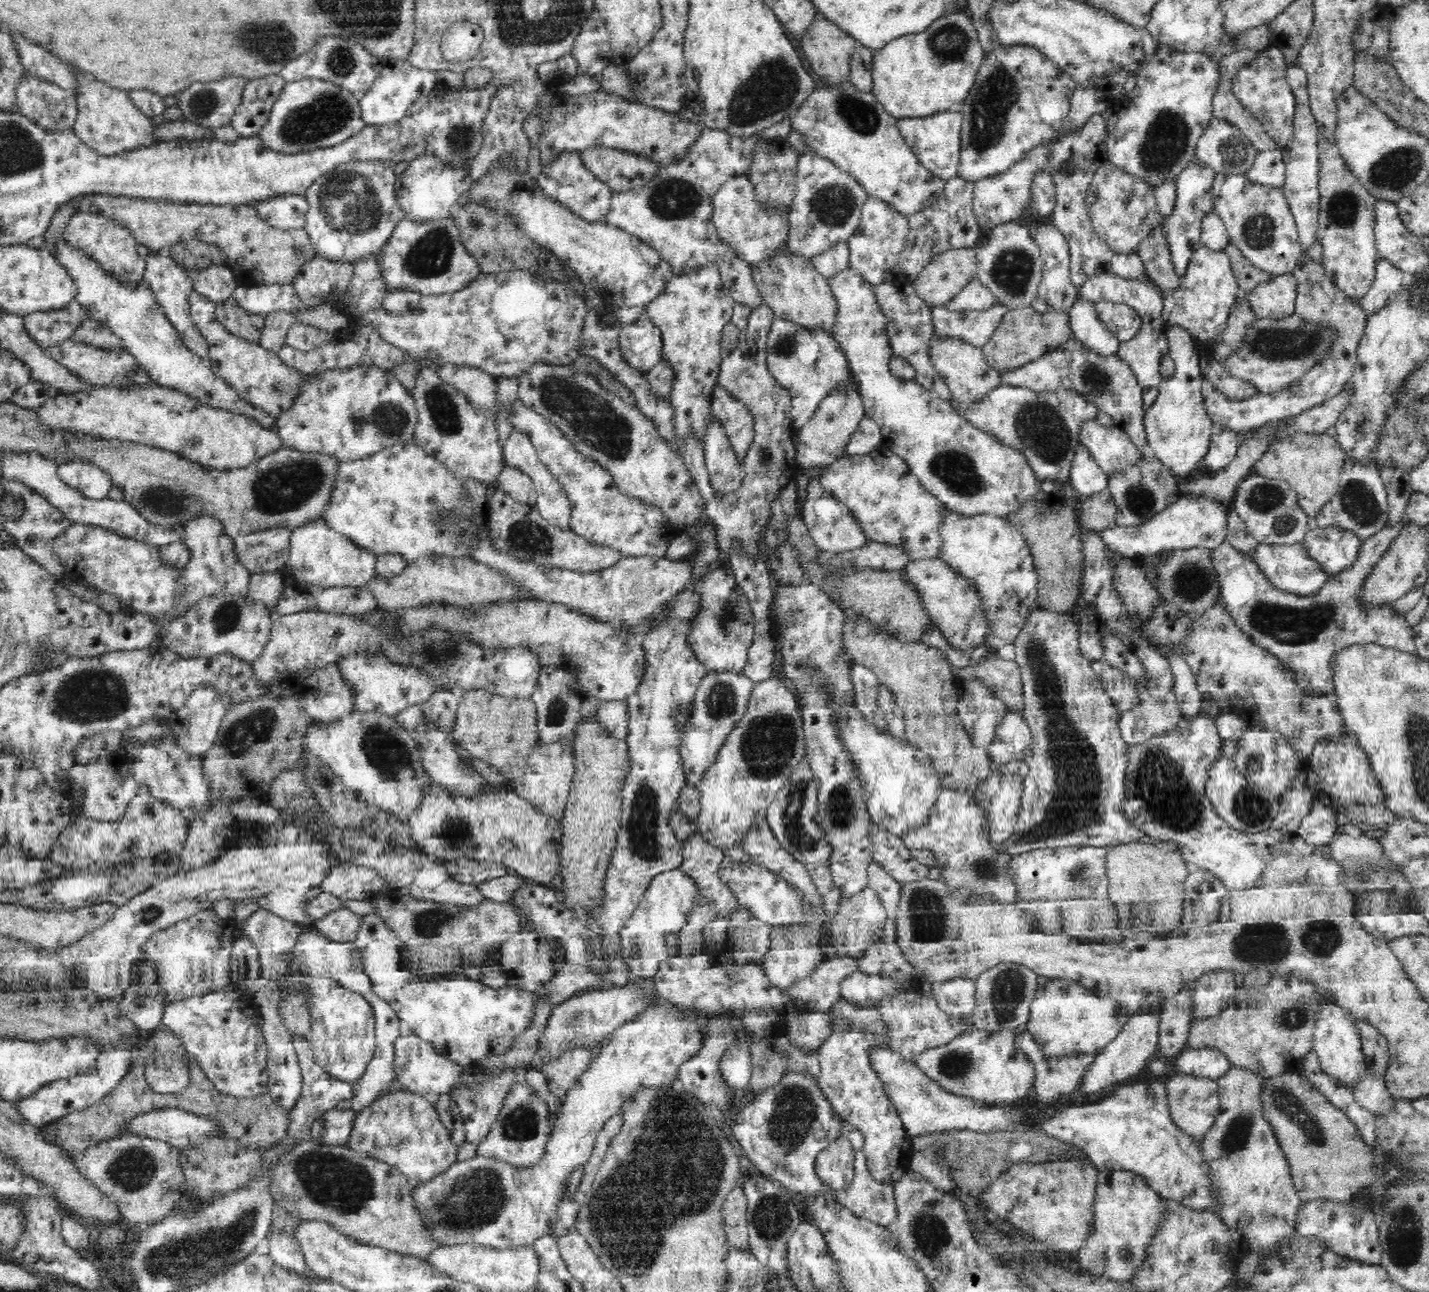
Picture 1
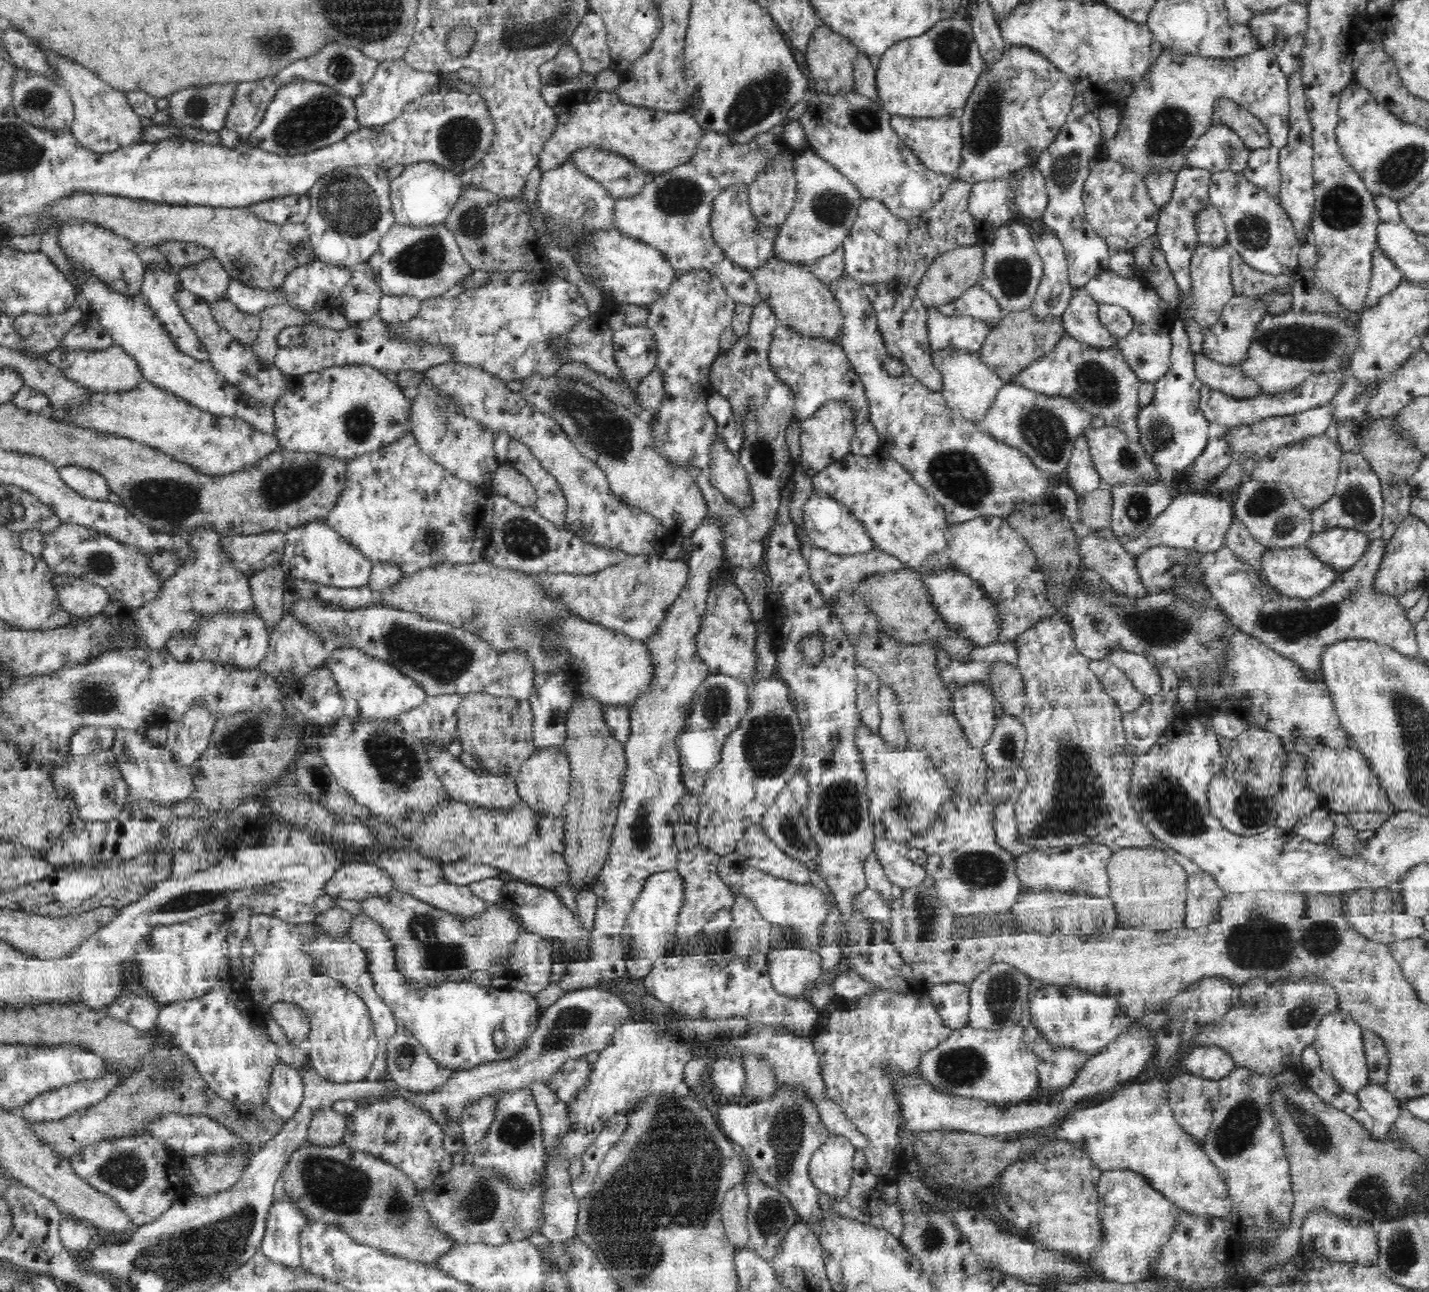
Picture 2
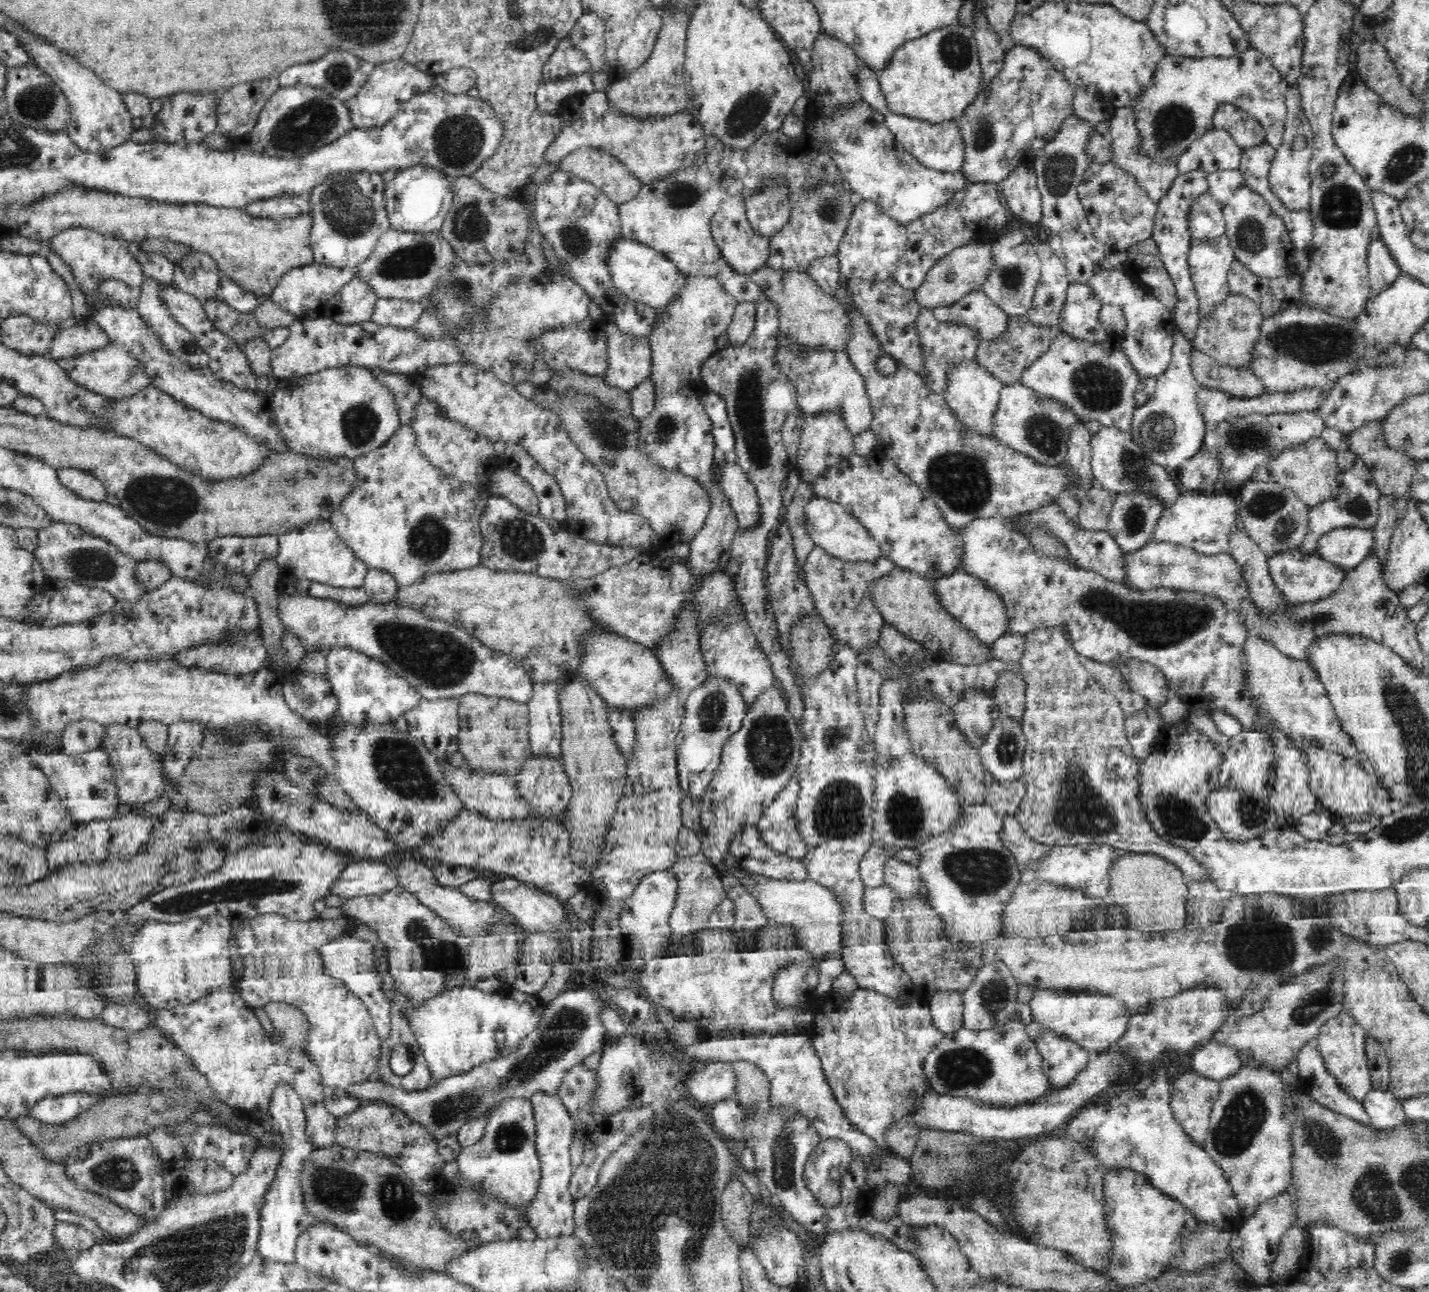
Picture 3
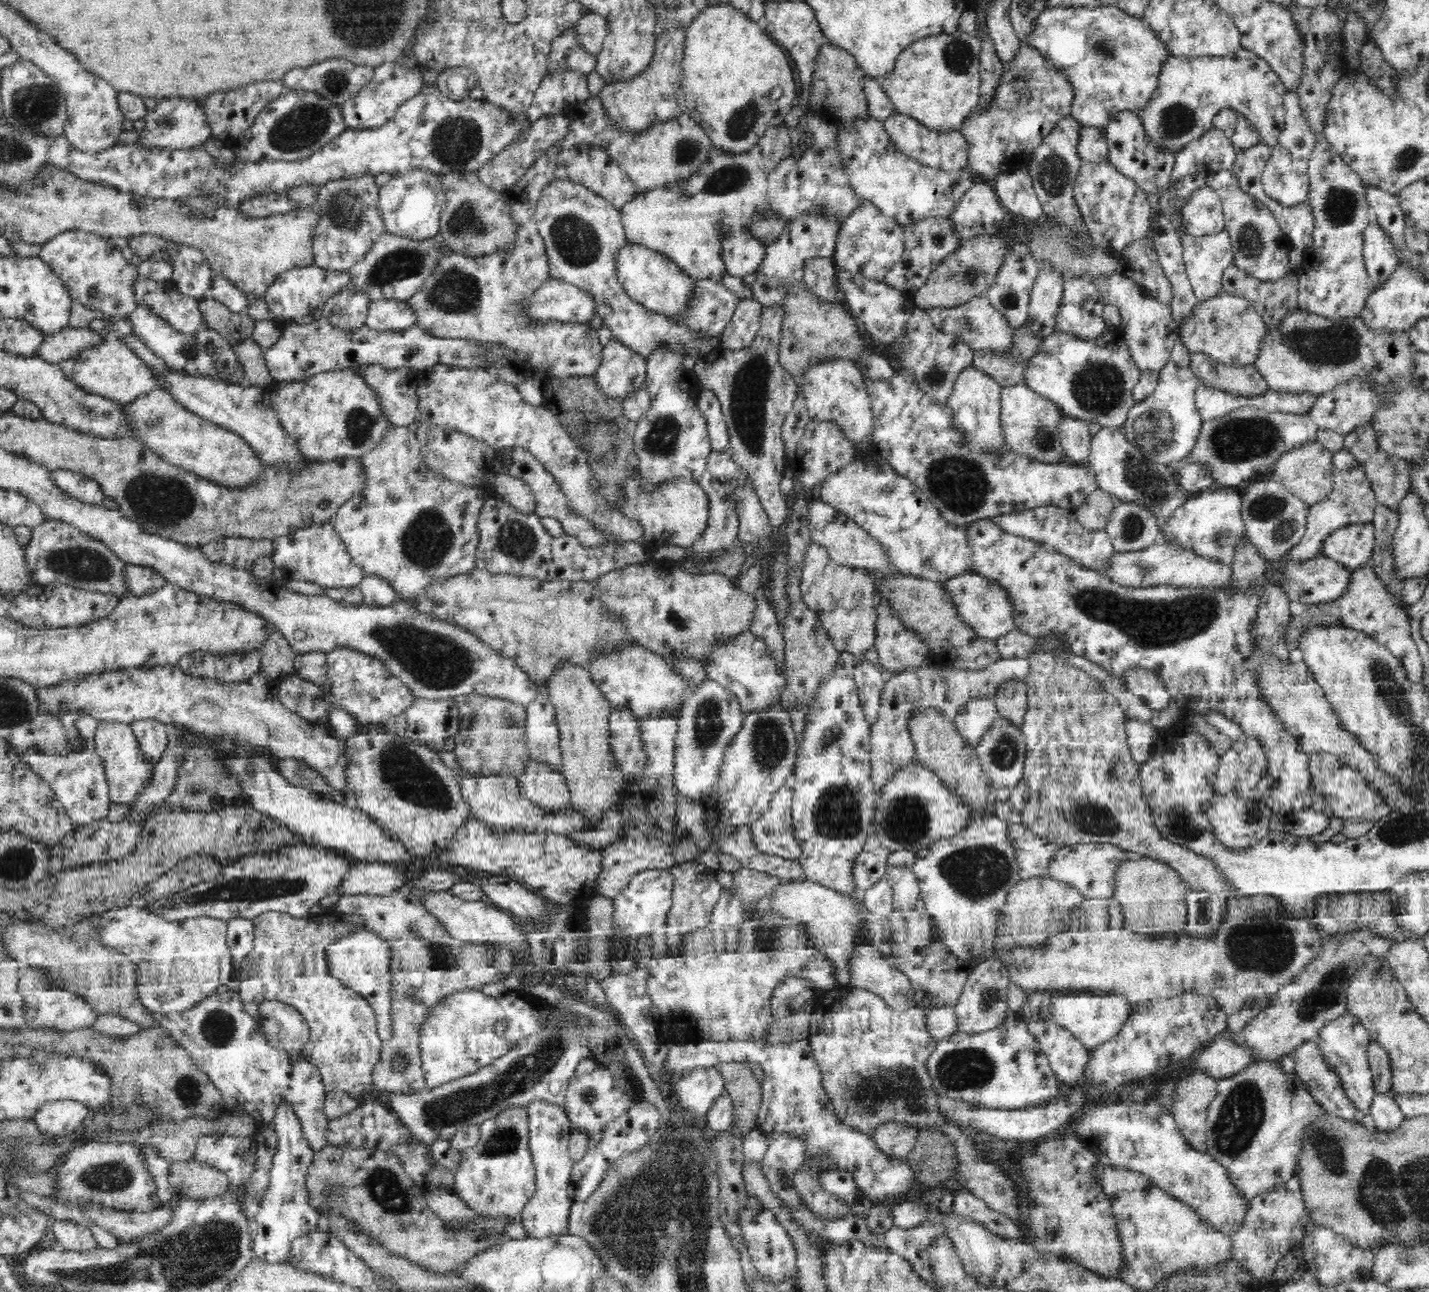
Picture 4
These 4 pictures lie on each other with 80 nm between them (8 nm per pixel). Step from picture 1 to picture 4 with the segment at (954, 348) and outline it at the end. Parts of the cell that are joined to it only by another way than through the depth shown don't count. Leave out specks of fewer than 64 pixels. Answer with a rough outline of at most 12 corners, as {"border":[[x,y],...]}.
{"border":[[982,369],[958,373],[946,402],[973,446],[1006,446],[1002,388]]}

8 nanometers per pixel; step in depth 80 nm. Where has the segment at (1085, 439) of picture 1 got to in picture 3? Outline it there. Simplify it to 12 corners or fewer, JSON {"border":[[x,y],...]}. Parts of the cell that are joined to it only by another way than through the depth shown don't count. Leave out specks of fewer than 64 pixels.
{"border":[[1126,433],[1092,435],[1095,484],[1133,490],[1167,506],[1180,493],[1170,473]]}

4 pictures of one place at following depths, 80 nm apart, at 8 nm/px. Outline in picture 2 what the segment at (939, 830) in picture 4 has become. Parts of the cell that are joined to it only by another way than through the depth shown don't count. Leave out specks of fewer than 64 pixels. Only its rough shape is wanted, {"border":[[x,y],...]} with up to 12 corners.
{"border":[[860,722],[875,837],[909,840],[953,794],[926,751]]}

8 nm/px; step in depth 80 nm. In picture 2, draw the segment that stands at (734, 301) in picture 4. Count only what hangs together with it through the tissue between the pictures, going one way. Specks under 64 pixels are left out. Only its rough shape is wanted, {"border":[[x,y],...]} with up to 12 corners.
{"border":[[706,269],[647,307],[654,443],[690,470],[717,435],[710,370],[736,302]]}

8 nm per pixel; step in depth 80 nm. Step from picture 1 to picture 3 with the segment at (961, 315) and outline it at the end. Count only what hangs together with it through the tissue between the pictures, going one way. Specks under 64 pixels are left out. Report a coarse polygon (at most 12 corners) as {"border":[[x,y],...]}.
{"border":[[922,307],[916,325],[928,367],[924,383],[943,394],[946,375],[974,359],[981,334]]}

